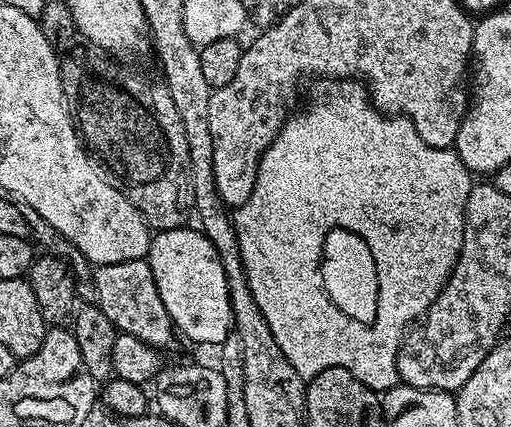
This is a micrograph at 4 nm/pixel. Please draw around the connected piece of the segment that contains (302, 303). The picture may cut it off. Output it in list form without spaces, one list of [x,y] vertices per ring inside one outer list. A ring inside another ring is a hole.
[[[337,78],[326,84],[329,85],[322,90],[321,97],[319,97],[318,100],[310,106],[310,108],[305,108],[302,110],[302,112],[297,113],[294,111],[292,115],[286,119],[285,123],[281,125],[281,129],[277,131],[277,137],[273,139],[273,141],[271,141],[271,143],[267,146],[267,150],[262,154],[261,160],[257,163],[257,177],[255,178],[255,186],[251,190],[251,194],[245,202],[236,205],[231,219],[233,221],[233,228],[237,232],[239,250],[241,251],[241,257],[243,258],[243,266],[245,267],[245,273],[247,274],[247,282],[251,286],[251,294],[255,294],[255,302],[259,302],[259,310],[263,310],[263,318],[267,318],[267,326],[271,328],[271,334],[275,338],[275,342],[279,346],[279,350],[283,350],[283,354],[287,358],[287,362],[291,362],[291,366],[295,366],[295,370],[299,373],[299,375],[301,375],[302,380],[308,382],[312,380],[313,377],[318,376],[323,370],[327,370],[328,368],[346,368],[347,370],[351,370],[351,374],[355,374],[355,378],[359,378],[362,388],[369,389],[370,393],[380,394],[387,391],[389,388],[394,388],[394,386],[399,383],[399,377],[397,375],[397,351],[401,349],[401,343],[397,340],[397,324],[360,324],[358,321],[348,317],[347,314],[341,313],[340,310],[332,304],[331,298],[329,298],[325,293],[324,286],[321,284],[321,247],[318,244],[297,244],[297,236],[299,236],[299,232],[301,232],[301,222],[303,222],[303,202],[305,202],[305,200],[309,200],[309,208],[311,208],[311,212],[313,212],[315,208],[319,208],[319,198],[337,198],[337,200],[329,202],[329,204],[327,204],[327,208],[329,208],[331,204],[339,204],[339,206],[341,206],[341,204],[347,204],[347,206],[353,206],[353,204],[355,204],[359,212],[367,212],[367,226],[371,226],[371,228],[367,228],[367,232],[364,232],[362,237],[366,240],[367,246],[370,247],[371,254],[373,254],[374,258],[377,260],[377,271],[380,277],[380,284],[378,286],[378,308],[421,308],[421,304],[428,304],[430,307],[431,302],[433,302],[437,295],[441,293],[447,278],[451,274],[451,270],[455,266],[459,250],[463,246],[463,234],[465,233],[465,207],[467,206],[467,198],[469,197],[469,192],[471,189],[473,189],[475,180],[471,175],[468,166],[460,160],[453,148],[436,148],[435,146],[427,146],[427,142],[423,142],[423,138],[419,138],[419,130],[415,130],[413,123],[406,119],[405,116],[384,114],[383,112],[374,108],[369,99],[368,91],[362,81],[356,78]],[[409,256],[413,256],[413,272],[409,272]]]

